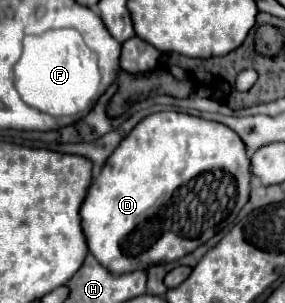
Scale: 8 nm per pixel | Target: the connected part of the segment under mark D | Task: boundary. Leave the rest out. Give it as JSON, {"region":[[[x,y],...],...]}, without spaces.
{"region":[[[156,112],[136,124],[92,182],[80,210],[88,248],[112,274],[176,262],[206,244],[220,228],[224,230],[234,224],[238,212],[250,198],[250,180],[252,172],[246,146],[232,128],[184,112]]]}

